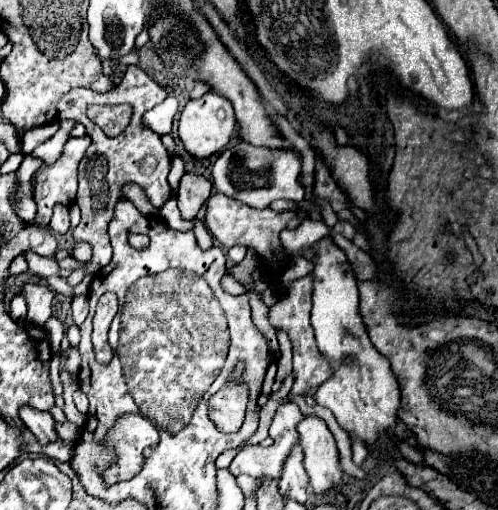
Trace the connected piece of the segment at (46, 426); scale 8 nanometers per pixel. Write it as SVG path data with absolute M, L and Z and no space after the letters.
M22 408L20 418L24 420L24 424L30 428L30 432L36 436L36 440L42 446L48 446L50 442L60 440L58 432L56 432L56 420L52 418L50 412L40 412L34 408Z

